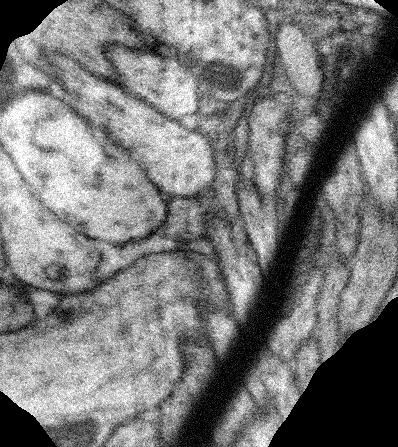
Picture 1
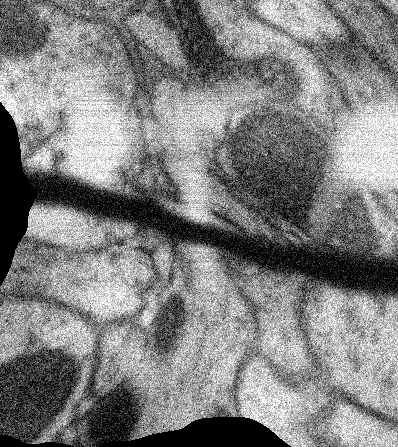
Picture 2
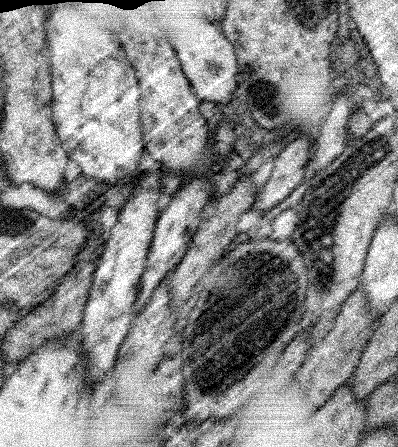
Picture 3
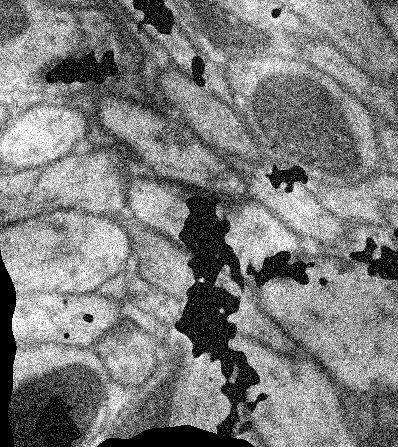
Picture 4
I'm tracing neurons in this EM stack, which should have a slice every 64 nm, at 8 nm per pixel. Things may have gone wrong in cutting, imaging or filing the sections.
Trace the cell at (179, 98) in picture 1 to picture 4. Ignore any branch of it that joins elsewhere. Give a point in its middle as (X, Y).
(43, 135)

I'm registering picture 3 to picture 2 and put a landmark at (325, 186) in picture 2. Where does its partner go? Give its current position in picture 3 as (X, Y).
(250, 338)

